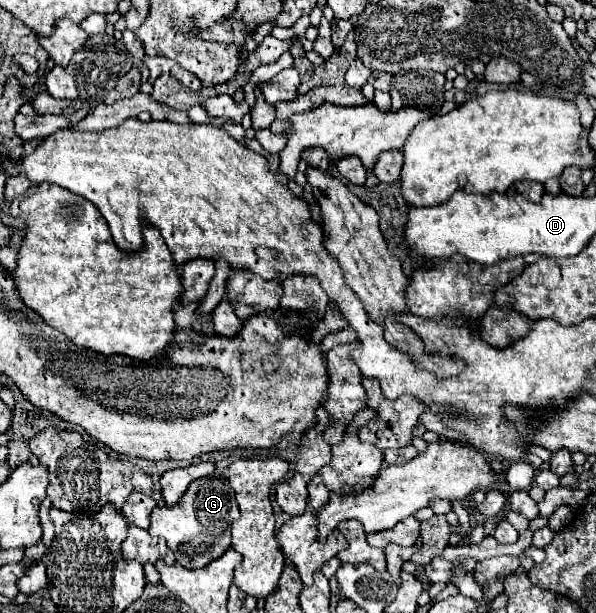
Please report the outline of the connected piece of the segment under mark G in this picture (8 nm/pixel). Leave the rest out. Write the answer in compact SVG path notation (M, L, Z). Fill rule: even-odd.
M205 476L189 484L181 500L167 508L157 506L151 510L151 536L163 536L167 546L175 554L181 566L187 570L197 570L217 560L231 546L231 524L239 518L239 508L235 502L235 492L223 478Z

